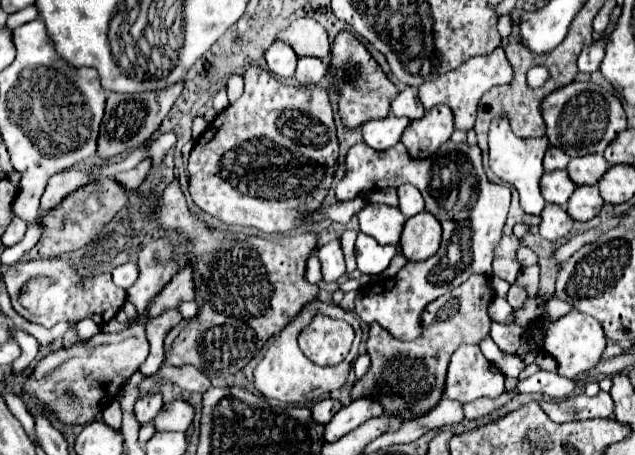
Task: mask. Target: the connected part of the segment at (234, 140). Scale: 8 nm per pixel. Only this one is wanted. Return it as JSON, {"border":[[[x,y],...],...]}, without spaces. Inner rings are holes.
{"border":[[[252,66],[244,74],[244,94],[222,110],[196,140],[188,158],[190,196],[210,216],[232,224],[252,226],[266,234],[290,234],[300,228],[304,212],[314,212],[330,190],[336,164],[338,140],[332,118],[332,104],[326,90],[296,88],[280,84],[266,70]]]}

